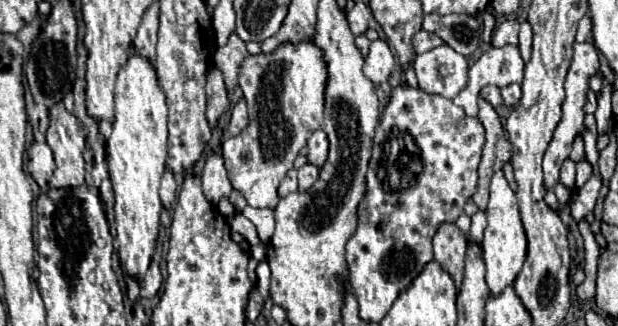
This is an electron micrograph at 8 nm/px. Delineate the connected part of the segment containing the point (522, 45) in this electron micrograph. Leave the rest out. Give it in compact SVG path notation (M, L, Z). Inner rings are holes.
M527 20L521 22L521 30L519 30L519 50L521 50L523 60L527 62L529 52L531 52L531 24Z

